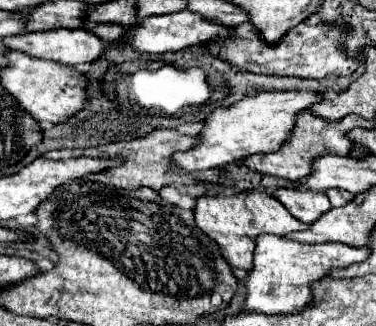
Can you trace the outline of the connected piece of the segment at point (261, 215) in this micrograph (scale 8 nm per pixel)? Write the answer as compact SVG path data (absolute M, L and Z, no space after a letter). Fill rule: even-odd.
M253 189L249 193L239 193L233 197L201 197L197 199L197 209L195 209L195 221L203 233L207 233L211 239L215 239L225 255L225 259L239 269L251 271L251 261L253 261L253 251L255 251L255 237L263 233L273 233L273 235L287 235L293 231L303 231L307 229L305 223L295 221L287 209L267 195L263 189Z

